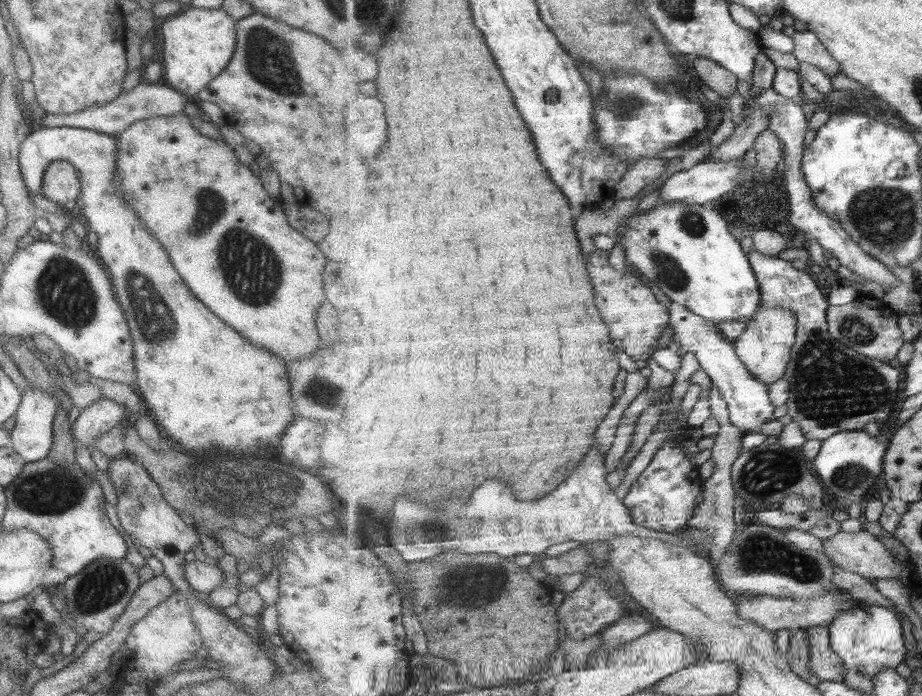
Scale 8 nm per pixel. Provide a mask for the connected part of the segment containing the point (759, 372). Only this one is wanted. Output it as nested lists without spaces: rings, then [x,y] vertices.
[[[762,309],[748,322],[747,332],[736,342],[736,350],[740,359],[760,381],[766,385],[773,385],[785,378],[798,338],[799,322],[794,309]]]

